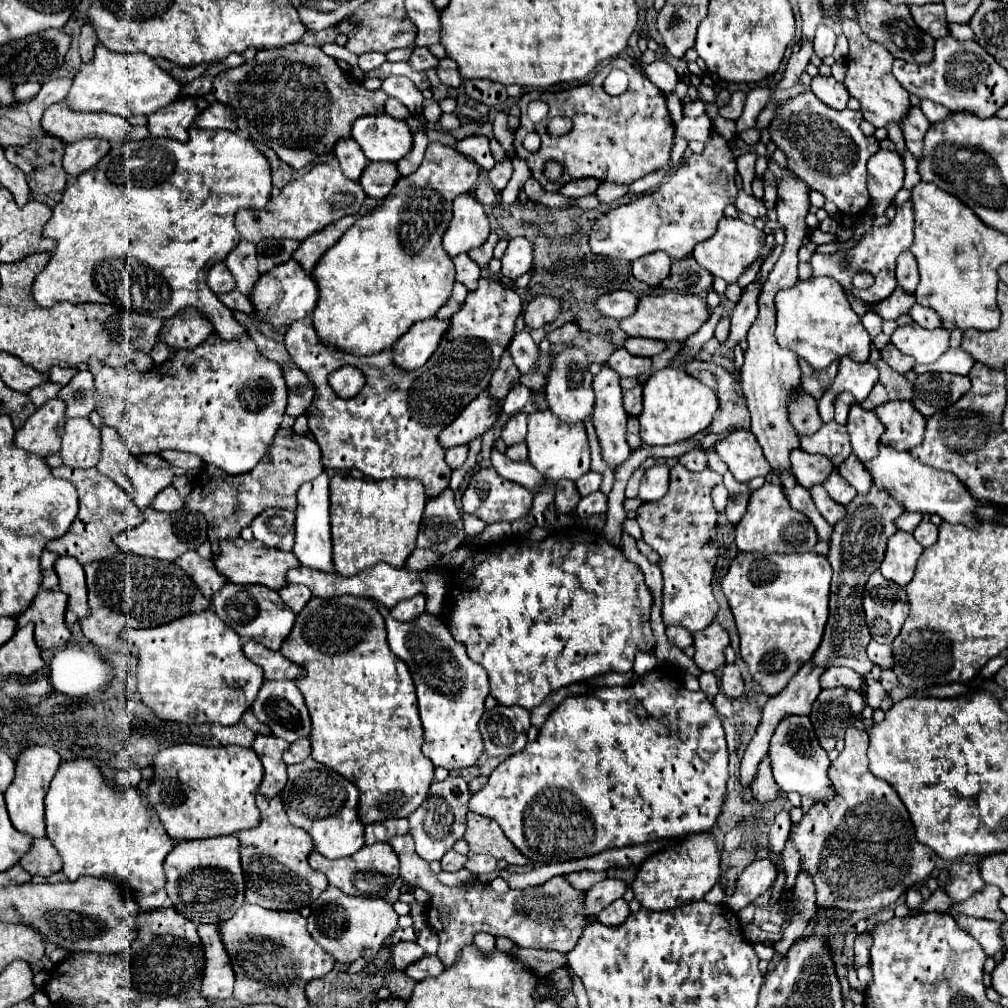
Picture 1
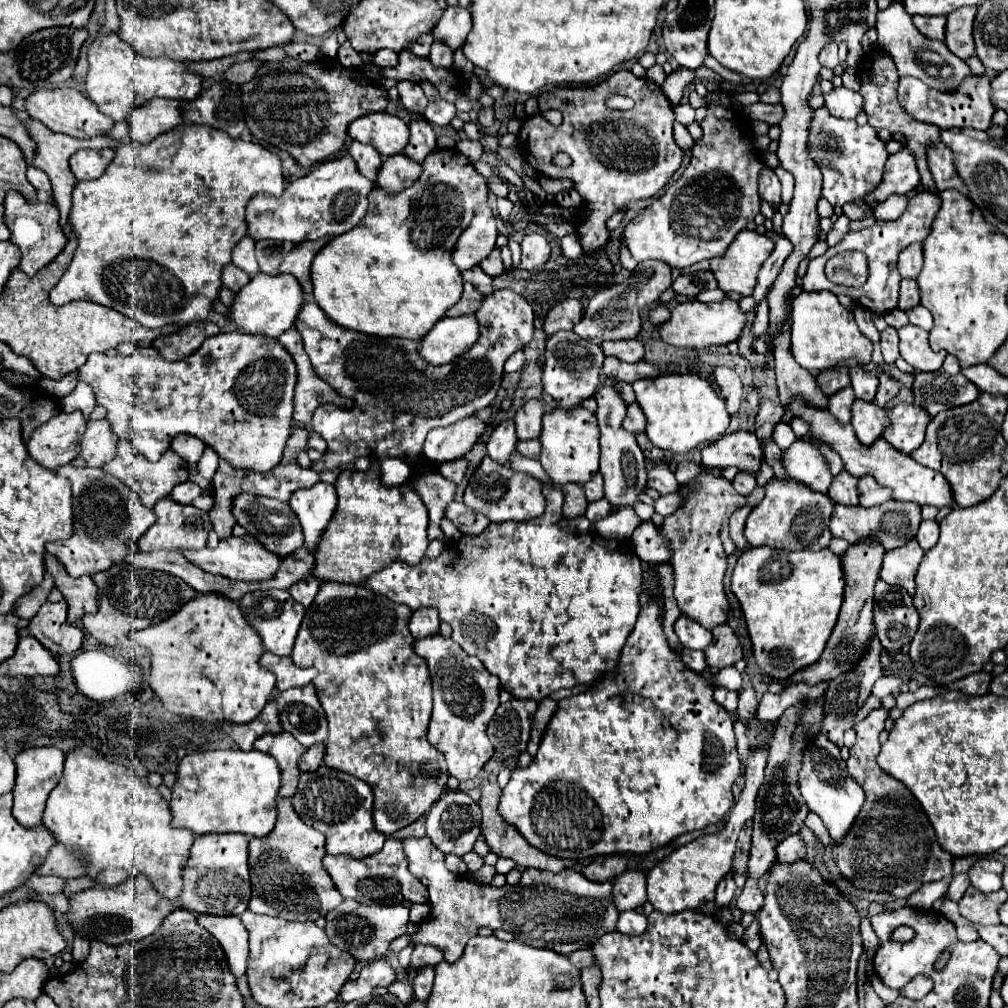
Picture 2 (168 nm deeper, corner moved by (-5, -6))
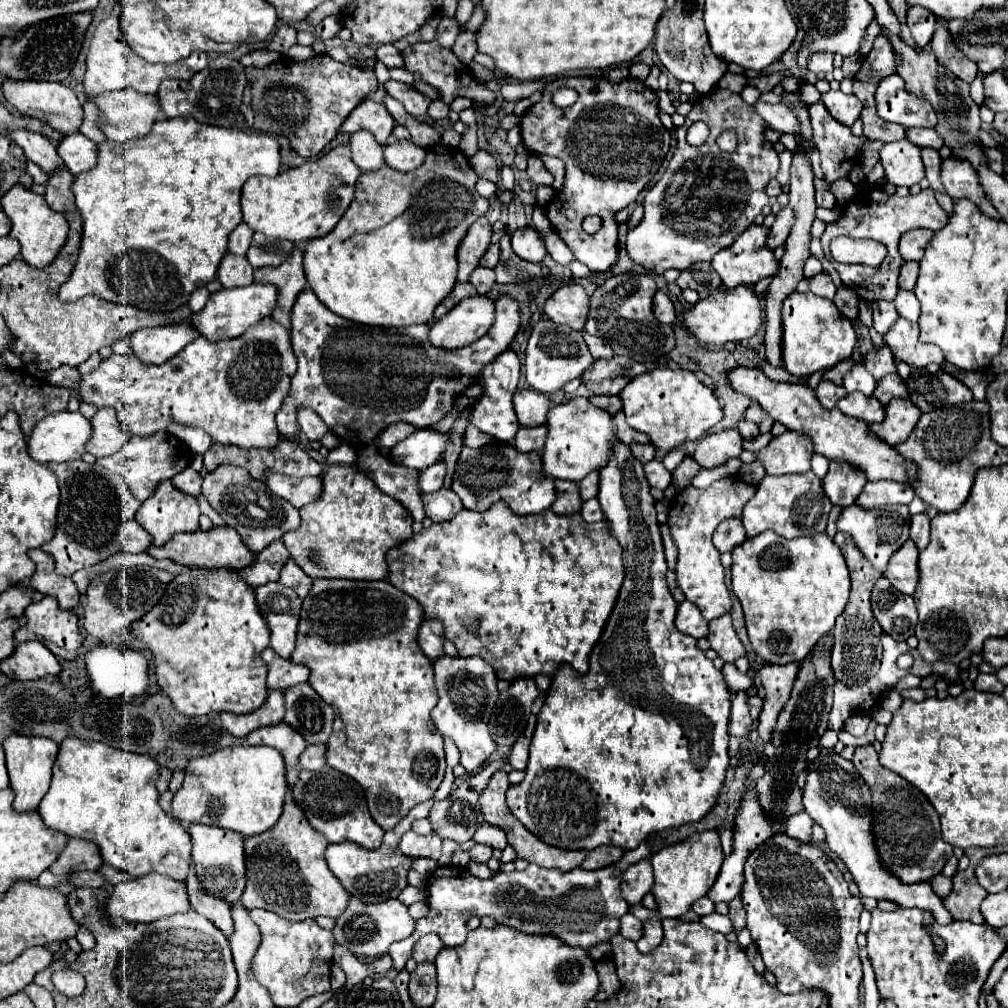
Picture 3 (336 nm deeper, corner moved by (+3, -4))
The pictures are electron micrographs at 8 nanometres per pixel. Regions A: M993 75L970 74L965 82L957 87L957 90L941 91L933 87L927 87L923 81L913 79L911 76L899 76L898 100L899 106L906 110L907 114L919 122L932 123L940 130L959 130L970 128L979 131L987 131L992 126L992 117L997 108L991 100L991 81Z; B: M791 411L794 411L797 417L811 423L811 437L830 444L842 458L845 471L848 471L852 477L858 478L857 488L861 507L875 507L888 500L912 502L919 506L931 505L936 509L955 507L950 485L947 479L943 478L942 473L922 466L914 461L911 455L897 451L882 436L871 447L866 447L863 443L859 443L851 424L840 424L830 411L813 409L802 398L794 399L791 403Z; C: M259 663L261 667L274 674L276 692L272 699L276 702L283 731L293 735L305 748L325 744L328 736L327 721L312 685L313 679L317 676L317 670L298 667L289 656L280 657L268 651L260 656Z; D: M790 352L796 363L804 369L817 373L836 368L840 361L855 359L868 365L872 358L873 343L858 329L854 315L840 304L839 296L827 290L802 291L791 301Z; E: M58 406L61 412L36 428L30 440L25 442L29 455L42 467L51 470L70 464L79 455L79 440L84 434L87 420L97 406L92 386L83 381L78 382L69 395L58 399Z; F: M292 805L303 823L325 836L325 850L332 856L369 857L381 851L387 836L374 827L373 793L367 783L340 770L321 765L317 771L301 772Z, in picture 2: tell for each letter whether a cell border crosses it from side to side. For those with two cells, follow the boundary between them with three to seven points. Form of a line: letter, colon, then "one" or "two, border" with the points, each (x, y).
A: one
B: two, border (858, 478), (864, 474), (870, 475), (881, 486), (885, 486), (890, 491), (891, 499)
C: two, border (311, 682), (293, 686), (276, 691)
D: one
E: two, border (61, 412), (78, 410), (86, 420)
F: one

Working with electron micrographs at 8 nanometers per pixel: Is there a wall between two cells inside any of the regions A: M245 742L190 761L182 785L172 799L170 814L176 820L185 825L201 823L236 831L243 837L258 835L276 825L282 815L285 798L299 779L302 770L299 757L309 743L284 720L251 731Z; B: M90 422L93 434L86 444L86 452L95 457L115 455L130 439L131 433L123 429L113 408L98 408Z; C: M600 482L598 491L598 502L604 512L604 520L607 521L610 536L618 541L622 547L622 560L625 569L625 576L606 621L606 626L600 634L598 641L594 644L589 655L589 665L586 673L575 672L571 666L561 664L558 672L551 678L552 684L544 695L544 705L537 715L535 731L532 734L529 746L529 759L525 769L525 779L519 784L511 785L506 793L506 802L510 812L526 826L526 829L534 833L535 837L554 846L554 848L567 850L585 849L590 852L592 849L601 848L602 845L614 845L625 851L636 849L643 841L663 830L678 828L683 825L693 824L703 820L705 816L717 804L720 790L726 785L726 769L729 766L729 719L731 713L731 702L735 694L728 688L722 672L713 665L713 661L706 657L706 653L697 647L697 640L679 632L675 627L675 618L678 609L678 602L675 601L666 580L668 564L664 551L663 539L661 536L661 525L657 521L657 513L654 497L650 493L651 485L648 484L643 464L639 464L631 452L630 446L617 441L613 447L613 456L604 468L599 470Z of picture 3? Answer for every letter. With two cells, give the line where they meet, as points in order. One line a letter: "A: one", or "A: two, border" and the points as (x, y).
A: two, border (246, 743), (266, 744), (279, 752), (284, 762), (286, 782), (290, 788)
B: one
C: one

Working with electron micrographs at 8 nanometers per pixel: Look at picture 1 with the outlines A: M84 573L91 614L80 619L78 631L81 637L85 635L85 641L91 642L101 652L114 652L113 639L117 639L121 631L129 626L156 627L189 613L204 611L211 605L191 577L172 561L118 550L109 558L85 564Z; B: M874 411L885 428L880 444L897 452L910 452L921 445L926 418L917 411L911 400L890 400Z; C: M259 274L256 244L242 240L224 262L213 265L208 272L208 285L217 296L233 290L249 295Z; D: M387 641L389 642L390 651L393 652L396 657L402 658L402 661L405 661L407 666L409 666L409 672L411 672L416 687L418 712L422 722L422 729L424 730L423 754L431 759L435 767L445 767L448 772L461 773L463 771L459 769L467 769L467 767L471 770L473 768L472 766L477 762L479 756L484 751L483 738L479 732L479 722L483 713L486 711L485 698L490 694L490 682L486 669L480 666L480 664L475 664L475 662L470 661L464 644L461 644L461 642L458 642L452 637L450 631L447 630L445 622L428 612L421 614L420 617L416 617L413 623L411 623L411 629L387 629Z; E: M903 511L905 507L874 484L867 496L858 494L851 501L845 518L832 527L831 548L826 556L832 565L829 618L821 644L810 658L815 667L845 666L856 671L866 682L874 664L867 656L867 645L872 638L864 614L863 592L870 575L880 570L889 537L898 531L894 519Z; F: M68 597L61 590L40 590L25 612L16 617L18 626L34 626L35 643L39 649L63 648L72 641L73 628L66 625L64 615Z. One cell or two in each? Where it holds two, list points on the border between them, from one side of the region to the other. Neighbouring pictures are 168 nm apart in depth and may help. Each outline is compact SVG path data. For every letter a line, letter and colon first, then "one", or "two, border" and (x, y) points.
A: one
B: one
C: two, border (224, 261), (234, 279), (235, 289)
D: one
E: one
F: one

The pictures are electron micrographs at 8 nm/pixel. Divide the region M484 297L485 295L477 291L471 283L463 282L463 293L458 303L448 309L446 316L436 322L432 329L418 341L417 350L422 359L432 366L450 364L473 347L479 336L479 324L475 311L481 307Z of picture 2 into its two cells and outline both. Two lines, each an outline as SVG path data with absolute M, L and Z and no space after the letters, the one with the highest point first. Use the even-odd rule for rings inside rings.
M463 282L463 293L461 299L456 305L446 311L448 317L458 317L461 315L475 314L475 311L481 307L485 295L477 291L471 283Z
M475 314L444 316L418 341L422 359L432 366L450 364L478 340L479 324Z

